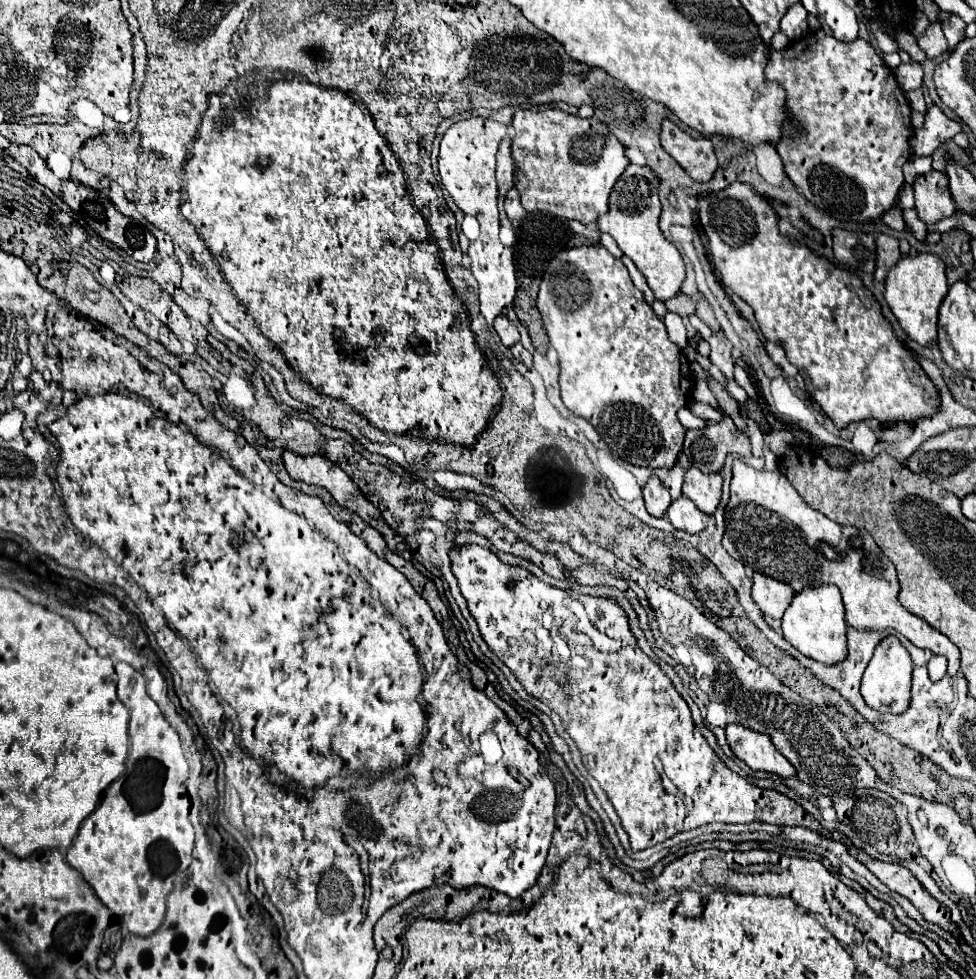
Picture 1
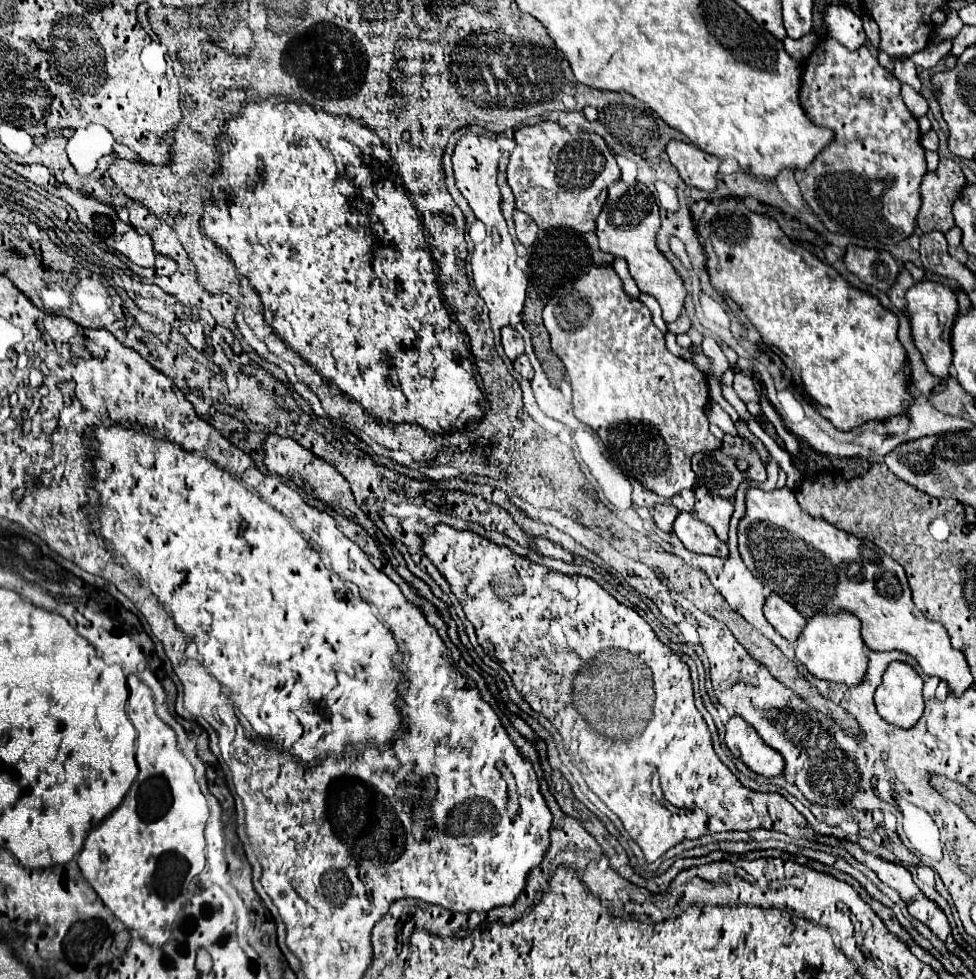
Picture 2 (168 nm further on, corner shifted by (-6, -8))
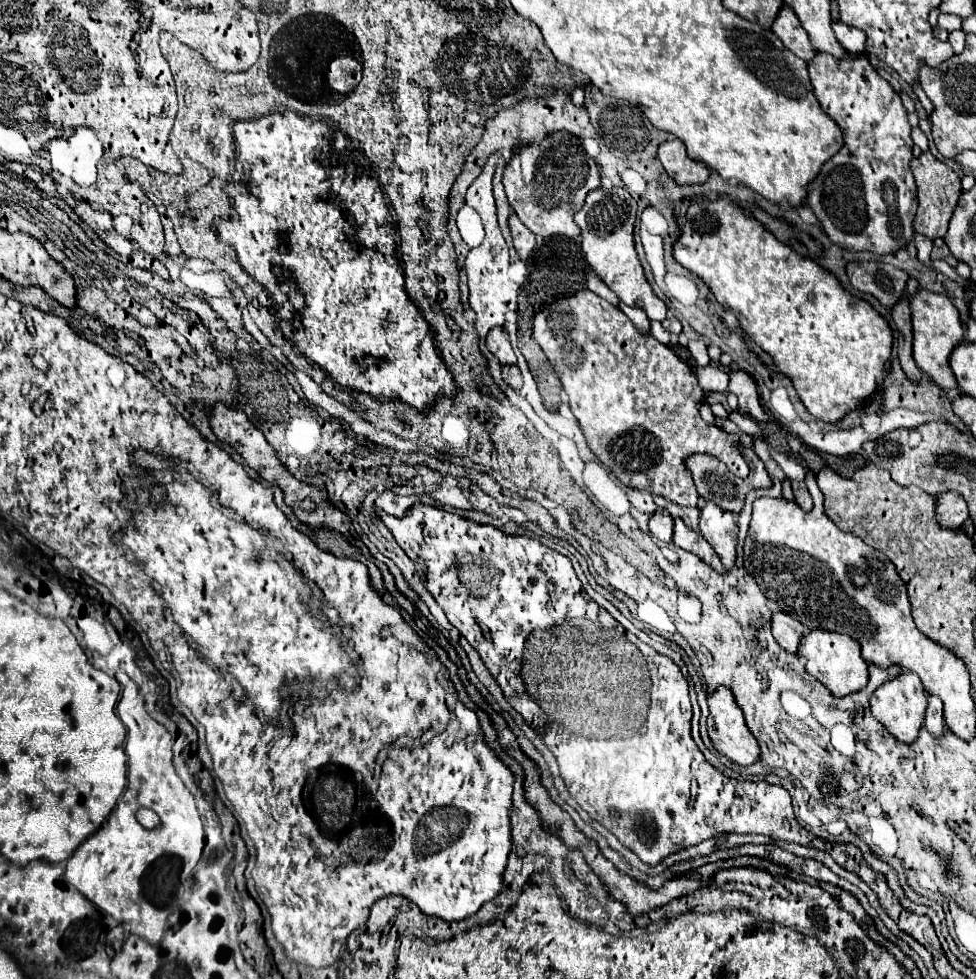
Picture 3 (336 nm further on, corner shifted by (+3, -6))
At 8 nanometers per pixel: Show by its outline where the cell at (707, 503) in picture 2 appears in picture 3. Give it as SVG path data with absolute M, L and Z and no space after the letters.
M707 501L701 507L701 535L717 551L723 565L733 569L737 545L737 515Z

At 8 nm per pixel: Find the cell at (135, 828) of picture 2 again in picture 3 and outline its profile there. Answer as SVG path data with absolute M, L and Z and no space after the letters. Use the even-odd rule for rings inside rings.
M117 673L117 681L121 683L121 699L117 703L117 715L127 729L127 741L125 741L127 787L121 793L109 819L101 825L101 829L97 833L93 833L89 839L85 839L77 847L73 857L67 861L65 879L81 895L85 895L93 905L97 905L99 909L109 913L119 925L123 925L125 931L139 935L139 937L147 939L149 943L157 945L165 933L167 917L175 907L179 887L185 881L189 881L195 865L201 859L205 835L203 835L201 817L195 807L195 799L189 793L189 789L183 785L183 781L179 779L179 775L175 773L173 763L171 763L173 737L161 723L157 723L155 719L149 717L149 713L145 711L143 699L139 695L139 687L125 673ZM139 807L153 809L161 817L161 827L157 827L153 831L145 831L135 821L135 811Z

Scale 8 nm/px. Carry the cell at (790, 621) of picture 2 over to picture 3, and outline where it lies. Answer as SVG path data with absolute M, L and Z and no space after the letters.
M773 613L771 627L773 627L775 641L787 653L793 653L795 655L797 653L797 647L799 647L799 641L807 633L807 629L799 621L793 621L793 617L789 617L785 613Z

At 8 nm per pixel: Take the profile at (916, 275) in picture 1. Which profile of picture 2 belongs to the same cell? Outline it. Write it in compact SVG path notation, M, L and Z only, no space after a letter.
M924 279L914 283L910 291L906 291L906 311L908 321L912 329L912 339L916 349L922 353L922 359L928 367L928 371L936 377L950 375L952 365L952 347L950 347L950 329L954 323L954 317L958 313L958 301L956 295L948 285Z

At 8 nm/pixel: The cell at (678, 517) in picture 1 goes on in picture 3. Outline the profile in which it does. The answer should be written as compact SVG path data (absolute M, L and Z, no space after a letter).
M675 519L675 531L673 531L673 543L689 553L695 553L699 559L703 559L707 565L711 565L715 571L725 573L727 569L723 567L721 559L717 557L717 553L713 551L713 547L693 529L685 527L685 523L681 519Z

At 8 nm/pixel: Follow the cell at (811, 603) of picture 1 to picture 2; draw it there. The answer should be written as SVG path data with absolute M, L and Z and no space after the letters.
M850 611L810 617L802 629L802 635L798 635L796 659L818 679L858 685L868 669L868 649L860 637L860 621L856 615L850 615Z

